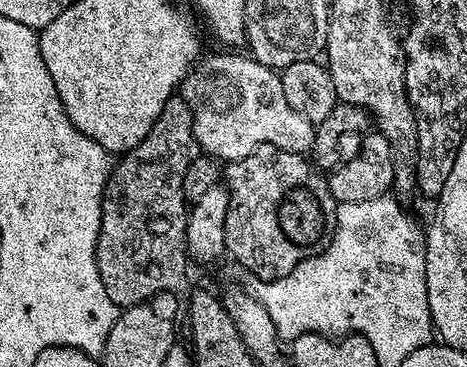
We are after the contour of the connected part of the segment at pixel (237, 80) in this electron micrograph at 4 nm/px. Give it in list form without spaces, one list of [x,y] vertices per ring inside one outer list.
[[[214,53],[205,57],[187,73],[180,86],[182,102],[192,111],[194,137],[205,156],[229,163],[244,159],[261,145],[303,155],[313,150],[315,122],[288,107],[281,76],[275,70],[249,55]]]

